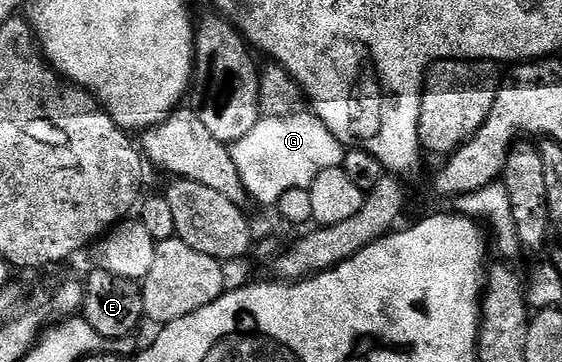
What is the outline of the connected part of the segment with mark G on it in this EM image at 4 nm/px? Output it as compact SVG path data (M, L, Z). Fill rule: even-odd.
M304 113L289 115L264 114L236 143L230 144L233 165L241 177L244 189L252 200L259 203L278 204L281 193L289 193L289 189L310 188L317 173L325 173L325 169L343 166L341 141L325 129L325 125L317 116Z

